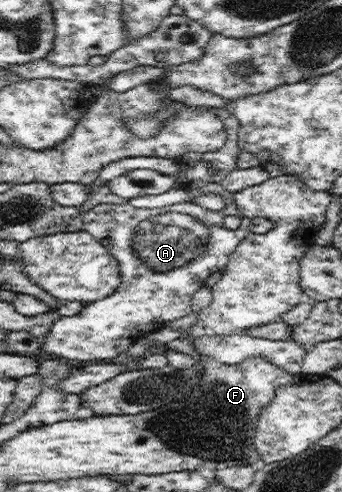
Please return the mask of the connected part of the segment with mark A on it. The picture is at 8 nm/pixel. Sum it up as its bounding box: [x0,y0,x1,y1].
[41,180,251,361]

